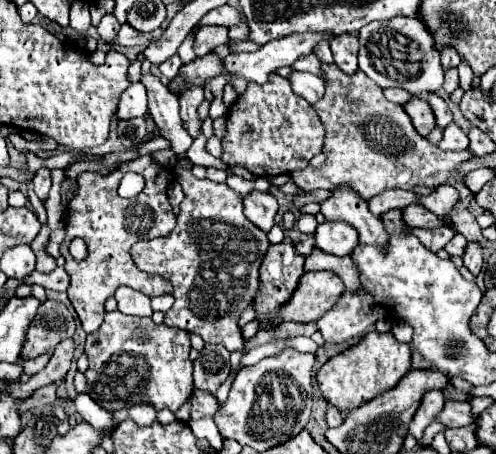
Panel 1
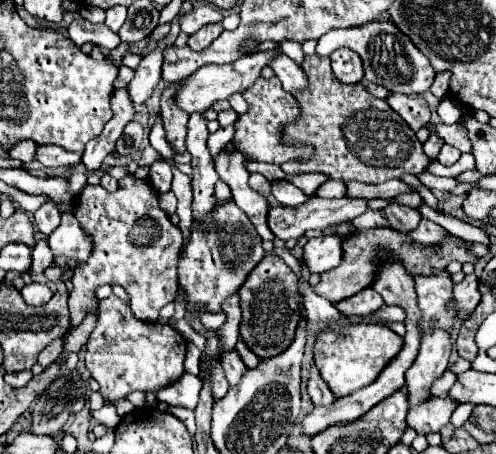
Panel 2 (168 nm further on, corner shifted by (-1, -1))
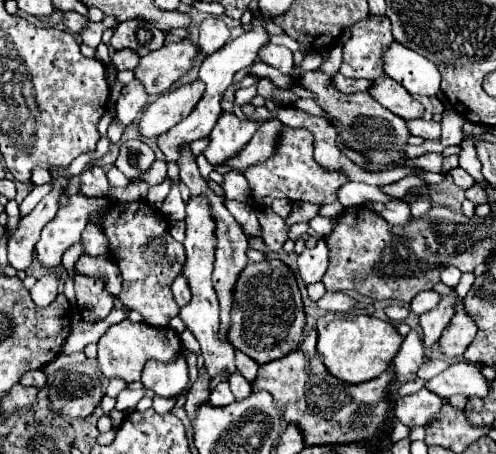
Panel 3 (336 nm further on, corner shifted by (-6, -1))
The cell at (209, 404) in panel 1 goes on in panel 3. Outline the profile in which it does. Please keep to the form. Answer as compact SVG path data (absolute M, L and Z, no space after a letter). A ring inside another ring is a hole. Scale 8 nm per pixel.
M178 355L170 363L158 363L158 361L146 363L144 373L142 373L142 383L146 387L154 389L154 393L158 397L174 399L174 397L182 395L190 387L186 359L182 355Z

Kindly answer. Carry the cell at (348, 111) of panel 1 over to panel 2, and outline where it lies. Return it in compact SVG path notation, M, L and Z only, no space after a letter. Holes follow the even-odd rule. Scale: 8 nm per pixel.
M305 57L301 69L307 75L307 87L293 93L299 101L301 113L293 123L285 123L283 143L311 145L315 153L305 163L284 163L282 170L285 174L291 176L319 171L345 183L385 183L395 177L399 179L403 173L417 175L425 171L431 161L423 155L423 145L417 141L413 129L383 99L369 95L363 83L345 85L337 81L333 77L329 57Z

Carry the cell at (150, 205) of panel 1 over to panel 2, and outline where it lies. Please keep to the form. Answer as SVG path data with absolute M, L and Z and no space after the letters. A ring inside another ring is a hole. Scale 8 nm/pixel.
M133 175L121 179L121 187L115 193L107 193L101 185L85 185L77 203L73 203L73 215L91 235L93 253L73 275L73 291L69 295L71 325L81 323L87 311L97 311L95 287L103 283L121 285L135 305L135 317L157 323L161 307L177 295L177 257L183 245L179 227L159 207L157 191L145 179L135 179Z

